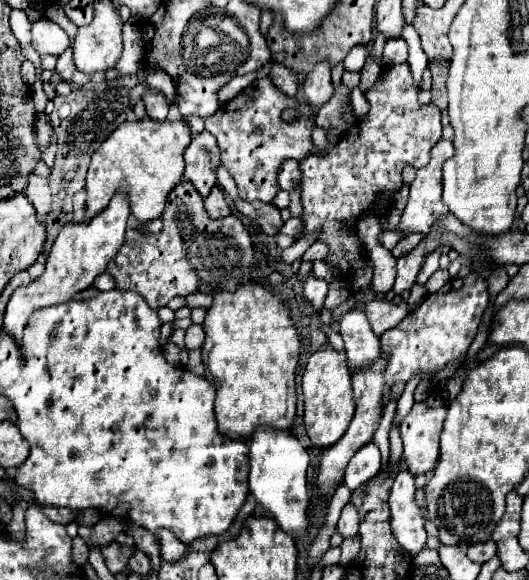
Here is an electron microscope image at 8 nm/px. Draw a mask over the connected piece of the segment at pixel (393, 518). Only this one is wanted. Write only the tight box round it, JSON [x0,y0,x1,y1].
[388,468,426,554]

